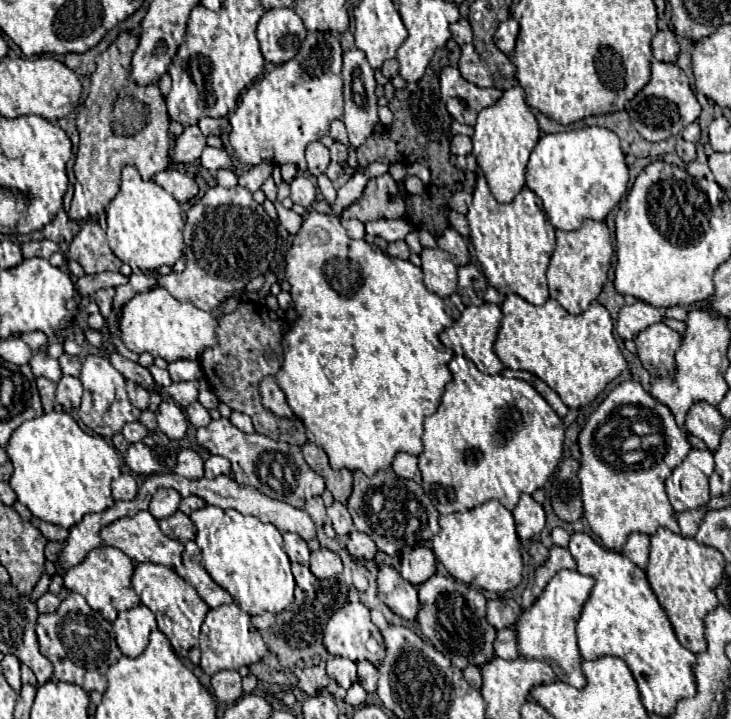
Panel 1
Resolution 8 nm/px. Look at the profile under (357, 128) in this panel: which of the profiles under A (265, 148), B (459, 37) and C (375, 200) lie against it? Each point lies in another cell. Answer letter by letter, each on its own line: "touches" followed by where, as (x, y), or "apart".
A: touches (342, 85)
B: apart
C: apart

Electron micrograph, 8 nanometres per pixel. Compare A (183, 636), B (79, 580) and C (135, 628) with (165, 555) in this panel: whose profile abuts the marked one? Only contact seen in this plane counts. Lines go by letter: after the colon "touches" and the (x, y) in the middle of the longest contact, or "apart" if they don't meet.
A: touches (156, 563)
B: touches (121, 551)
C: apart

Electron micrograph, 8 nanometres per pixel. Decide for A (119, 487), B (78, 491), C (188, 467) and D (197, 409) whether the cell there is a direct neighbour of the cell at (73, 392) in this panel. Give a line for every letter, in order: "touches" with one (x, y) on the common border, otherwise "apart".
A: apart
B: touches (66, 412)
C: apart
D: apart

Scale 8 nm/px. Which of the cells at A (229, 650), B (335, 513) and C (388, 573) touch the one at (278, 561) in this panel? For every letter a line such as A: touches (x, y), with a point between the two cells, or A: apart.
A: touches (241, 608)
B: apart
C: apart

